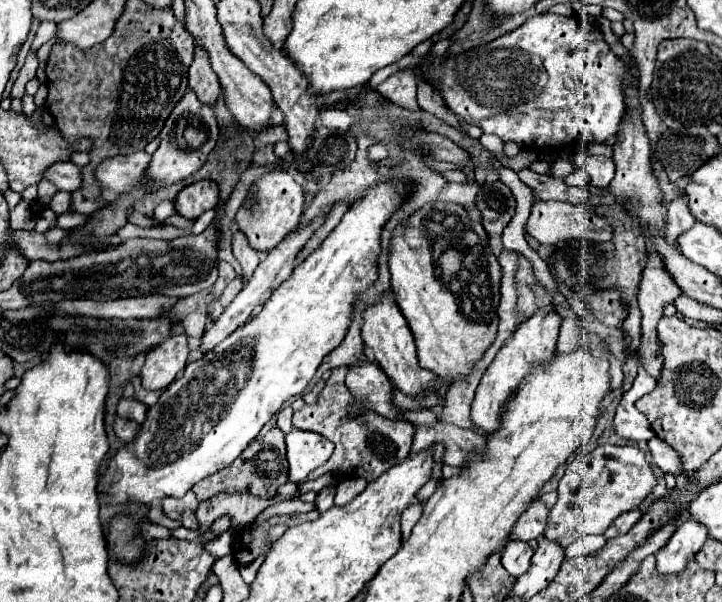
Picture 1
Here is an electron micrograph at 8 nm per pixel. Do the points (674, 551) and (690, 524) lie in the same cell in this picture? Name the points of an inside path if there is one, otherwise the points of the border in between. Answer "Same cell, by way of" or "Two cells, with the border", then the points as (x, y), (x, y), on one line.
Same cell, by way of (674, 542)

